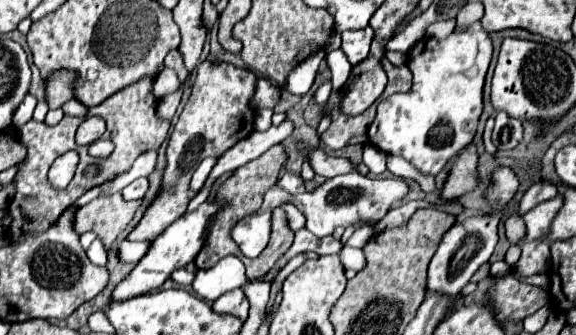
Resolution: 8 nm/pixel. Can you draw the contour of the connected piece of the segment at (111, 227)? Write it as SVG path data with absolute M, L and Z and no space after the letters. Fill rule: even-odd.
M116 193L112 197L94 199L92 203L84 205L76 211L74 227L78 229L78 233L94 231L102 239L102 243L108 251L110 245L114 243L114 239L132 221L132 217L134 217L136 209L142 205L142 201L144 199L126 201L122 197L122 193Z

